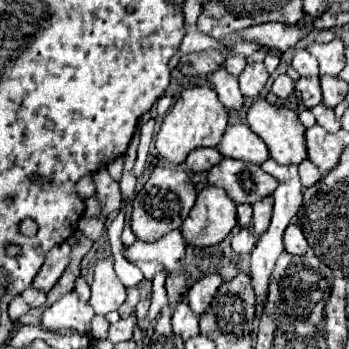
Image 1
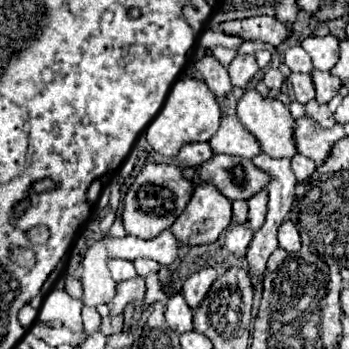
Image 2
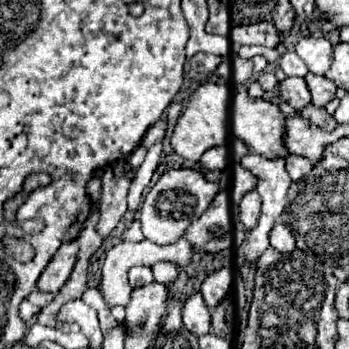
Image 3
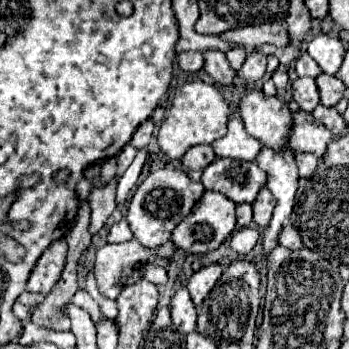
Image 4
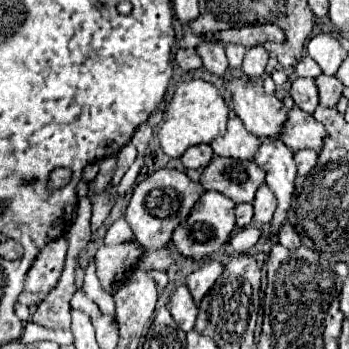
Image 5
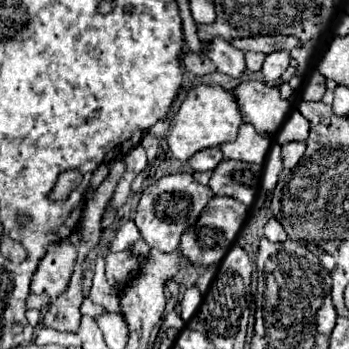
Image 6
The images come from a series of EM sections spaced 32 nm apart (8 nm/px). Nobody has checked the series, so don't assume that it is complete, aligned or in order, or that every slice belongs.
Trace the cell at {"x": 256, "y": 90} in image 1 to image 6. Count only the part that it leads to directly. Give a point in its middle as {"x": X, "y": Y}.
{"x": 273, "y": 67}

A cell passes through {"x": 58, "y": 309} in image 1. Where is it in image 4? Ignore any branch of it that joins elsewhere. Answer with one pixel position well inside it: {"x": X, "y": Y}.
{"x": 82, "y": 327}

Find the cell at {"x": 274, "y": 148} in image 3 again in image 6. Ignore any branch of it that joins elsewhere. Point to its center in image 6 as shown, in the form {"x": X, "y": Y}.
{"x": 262, "y": 104}

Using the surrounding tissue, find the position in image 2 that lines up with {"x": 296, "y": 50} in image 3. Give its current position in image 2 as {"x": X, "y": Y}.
{"x": 302, "y": 45}

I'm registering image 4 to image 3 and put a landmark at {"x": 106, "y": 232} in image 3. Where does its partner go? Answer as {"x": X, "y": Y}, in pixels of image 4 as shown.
{"x": 96, "y": 232}

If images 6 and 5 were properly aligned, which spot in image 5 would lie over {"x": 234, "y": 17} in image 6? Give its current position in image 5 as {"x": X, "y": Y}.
{"x": 214, "y": 8}

